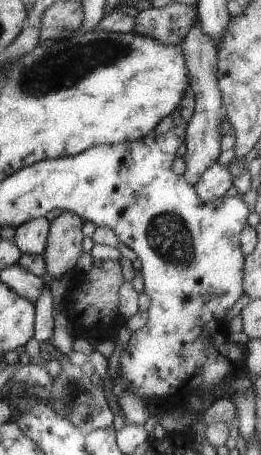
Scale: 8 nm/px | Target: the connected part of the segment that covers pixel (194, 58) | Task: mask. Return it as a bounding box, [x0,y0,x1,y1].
[180,19,226,186]

